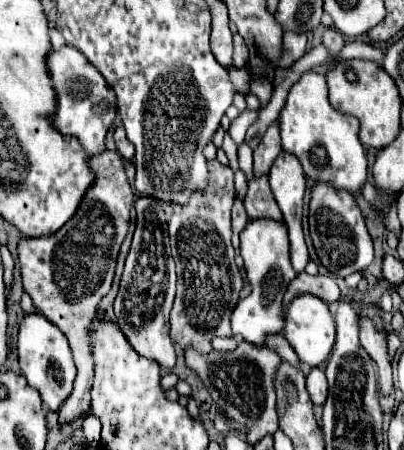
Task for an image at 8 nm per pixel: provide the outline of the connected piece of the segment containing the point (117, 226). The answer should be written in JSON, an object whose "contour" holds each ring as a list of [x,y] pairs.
{"contour":[[[105,150],[103,154],[89,158],[89,168],[95,172],[95,182],[87,188],[77,212],[69,218],[65,228],[51,236],[21,238],[17,246],[23,288],[31,296],[35,308],[67,336],[77,366],[73,392],[61,406],[59,422],[81,418],[89,408],[93,360],[89,356],[87,328],[95,316],[99,300],[111,288],[119,246],[127,234],[129,214],[135,200],[123,158],[117,150]]]}

